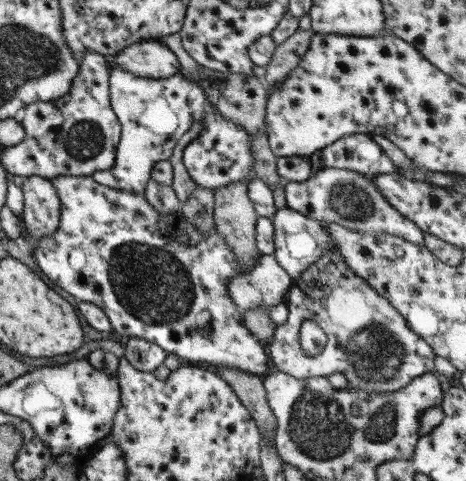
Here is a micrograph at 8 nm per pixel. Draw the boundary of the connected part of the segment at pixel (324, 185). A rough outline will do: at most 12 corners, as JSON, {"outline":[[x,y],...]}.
{"outline":[[322,167],[289,181],[286,206],[362,232],[424,244],[372,177]]}

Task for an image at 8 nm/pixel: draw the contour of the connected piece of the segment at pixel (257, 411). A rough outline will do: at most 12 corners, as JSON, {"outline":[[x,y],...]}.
{"outline":[[217,365],[250,411],[261,436],[275,444],[276,415],[260,376]]}

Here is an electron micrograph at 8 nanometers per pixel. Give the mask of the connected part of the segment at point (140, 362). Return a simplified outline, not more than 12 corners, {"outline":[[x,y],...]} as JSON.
{"outline":[[138,337],[122,341],[123,358],[135,369],[154,372],[167,352]]}

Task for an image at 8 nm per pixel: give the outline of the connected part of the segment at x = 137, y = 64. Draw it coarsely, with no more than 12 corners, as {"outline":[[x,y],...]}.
{"outline":[[160,38],[132,44],[108,66],[148,79],[182,71]]}

